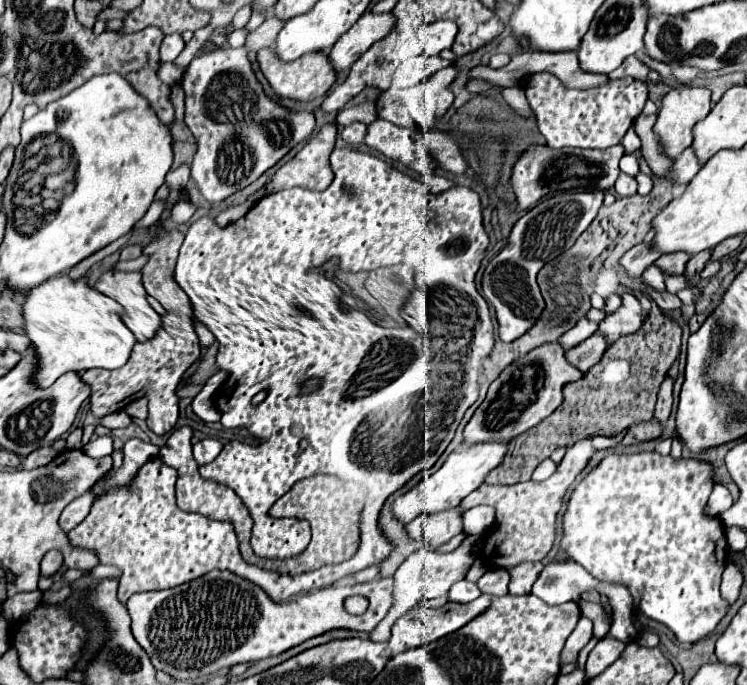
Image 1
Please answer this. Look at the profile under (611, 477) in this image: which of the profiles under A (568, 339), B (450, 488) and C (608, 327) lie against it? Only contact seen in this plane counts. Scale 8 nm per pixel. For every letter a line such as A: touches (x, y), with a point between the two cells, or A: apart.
A: apart
B: apart
C: apart

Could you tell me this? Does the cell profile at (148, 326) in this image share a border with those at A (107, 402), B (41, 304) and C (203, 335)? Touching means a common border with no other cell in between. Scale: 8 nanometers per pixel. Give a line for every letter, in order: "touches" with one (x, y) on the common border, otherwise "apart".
A: touches (155, 332)
B: touches (122, 310)
C: apart

